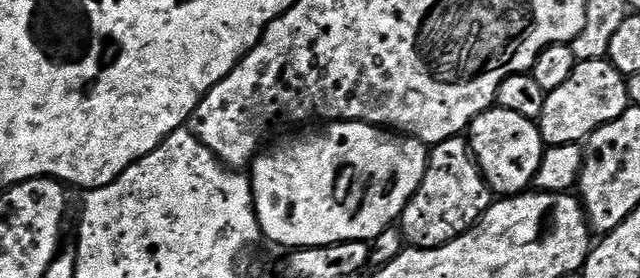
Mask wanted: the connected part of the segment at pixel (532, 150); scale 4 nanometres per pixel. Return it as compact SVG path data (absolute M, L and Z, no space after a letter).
M500 107L479 114L467 130L467 140L473 157L477 160L477 166L489 182L490 190L497 195L526 192L533 185L535 175L541 170L543 155L547 152L537 121L515 115L515 111Z

